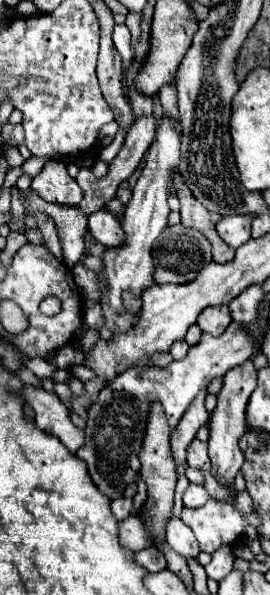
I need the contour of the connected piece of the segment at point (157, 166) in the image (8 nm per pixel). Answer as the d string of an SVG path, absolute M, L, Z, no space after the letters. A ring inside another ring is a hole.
M163 117L153 145L149 147L147 153L147 163L145 169L133 187L133 199L125 209L125 219L123 219L123 229L125 229L125 245L117 249L107 249L103 255L103 265L105 265L105 275L107 275L107 287L101 287L101 307L105 313L105 327L115 331L118 325L119 332L125 332L131 327L133 315L129 315L123 307L121 293L125 289L133 291L139 295L143 289L151 287L153 281L153 261L151 261L151 245L159 237L159 233L167 227L167 215L169 215L169 205L167 205L167 195L169 195L169 185L171 185L171 171L173 167L179 165L179 147L181 139L177 131L173 129L173 123Z

